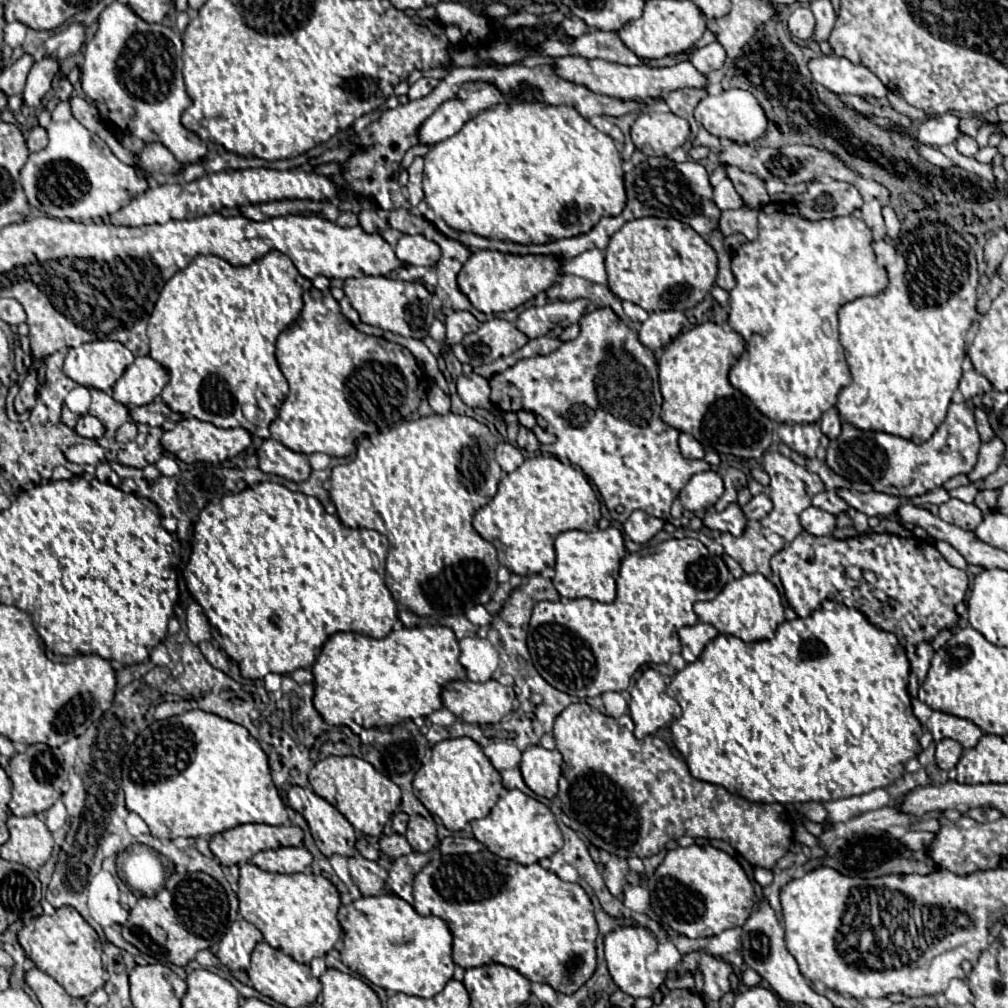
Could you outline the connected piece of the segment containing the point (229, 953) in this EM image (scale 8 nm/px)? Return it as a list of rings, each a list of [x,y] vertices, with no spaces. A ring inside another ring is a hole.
[[[244,919],[234,921],[219,942],[216,957],[228,969],[246,969],[250,965],[250,953],[256,943],[262,941],[262,933]]]

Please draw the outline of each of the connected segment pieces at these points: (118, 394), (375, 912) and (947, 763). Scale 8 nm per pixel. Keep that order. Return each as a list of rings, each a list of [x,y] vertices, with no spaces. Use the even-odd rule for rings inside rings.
[[[136,357],[124,375],[114,383],[112,397],[124,405],[146,405],[160,395],[168,383],[168,371],[152,357]]]
[[[382,893],[374,897],[360,897],[348,905],[342,905],[338,911],[338,921],[342,925],[344,949],[340,959],[354,973],[362,975],[376,987],[394,993],[406,993],[416,997],[434,997],[444,989],[444,985],[452,979],[454,961],[452,961],[452,933],[448,925],[440,917],[424,917],[414,911],[410,903],[406,903],[398,895]]]
[[[942,739],[936,743],[936,763],[940,769],[944,769],[944,771],[954,769],[960,755],[962,755],[962,745],[958,741]]]

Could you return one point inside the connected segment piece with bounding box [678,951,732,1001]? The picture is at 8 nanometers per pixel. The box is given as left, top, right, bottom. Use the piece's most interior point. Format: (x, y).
(715, 971)

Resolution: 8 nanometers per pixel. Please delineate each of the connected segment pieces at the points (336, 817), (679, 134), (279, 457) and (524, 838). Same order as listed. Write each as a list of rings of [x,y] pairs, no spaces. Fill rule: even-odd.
[[[292,785],[286,793],[286,801],[288,805],[298,811],[306,821],[308,821],[308,827],[310,827],[310,833],[318,845],[318,849],[330,857],[330,855],[342,855],[342,857],[352,857],[356,853],[356,833],[354,833],[354,827],[348,823],[348,819],[334,807],[330,805],[326,799],[318,797],[312,789],[308,787],[298,787],[298,785]]]
[[[642,113],[632,125],[632,141],[646,155],[670,155],[690,139],[690,125],[674,113]]]
[[[266,439],[262,443],[262,447],[258,449],[258,461],[258,467],[264,473],[274,473],[294,483],[306,481],[312,471],[304,453],[296,453],[276,439]]]
[[[512,789],[500,797],[490,815],[472,821],[472,833],[494,855],[518,861],[522,865],[532,865],[542,857],[552,857],[564,843],[554,813],[544,803],[524,795],[518,789]]]

